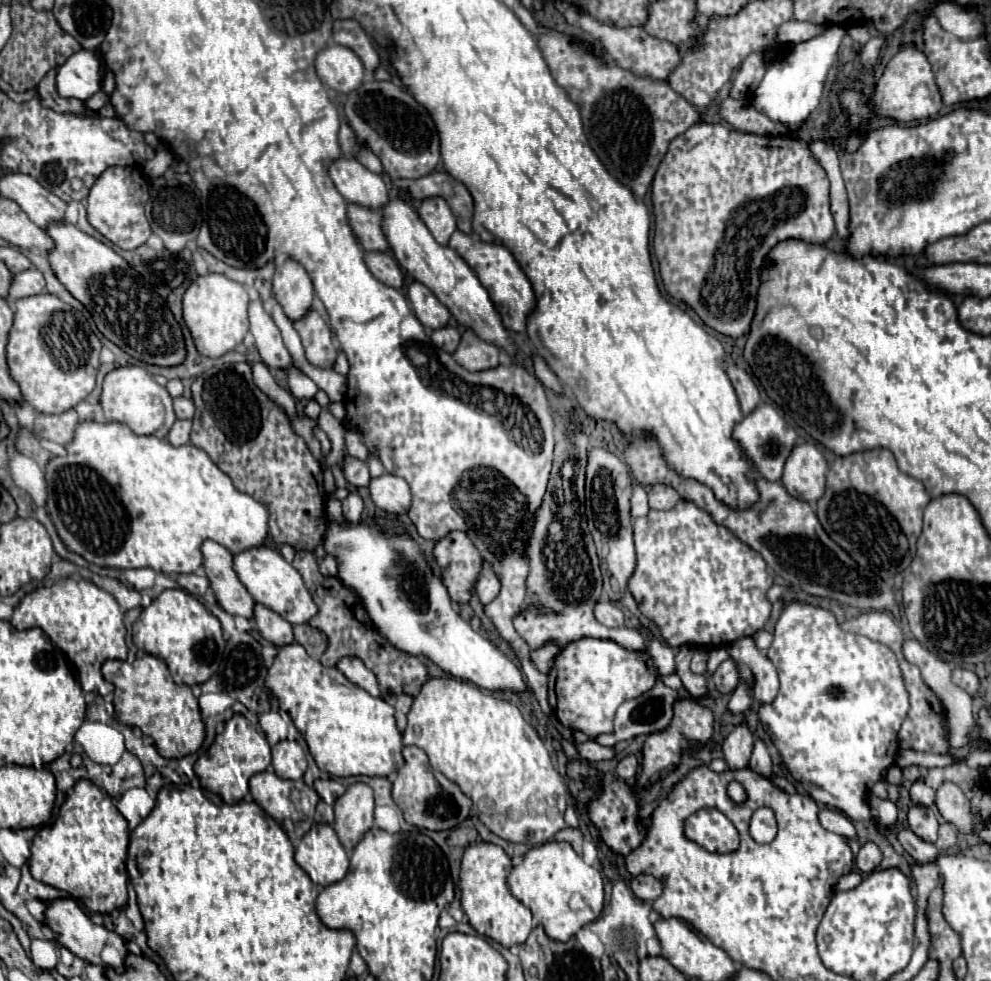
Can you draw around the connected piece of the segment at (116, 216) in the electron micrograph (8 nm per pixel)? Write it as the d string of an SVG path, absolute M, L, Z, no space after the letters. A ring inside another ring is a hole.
M109 167L91 187L87 197L87 219L89 223L113 245L121 249L141 247L149 235L151 227L145 217L144 205L149 199L149 183L143 173L135 167Z

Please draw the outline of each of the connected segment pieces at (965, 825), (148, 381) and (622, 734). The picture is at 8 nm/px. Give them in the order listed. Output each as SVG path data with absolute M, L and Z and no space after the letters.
M943 783L937 789L937 801L935 801L939 813L943 815L943 819L951 825L955 825L955 829L959 833L975 833L975 821L973 815L969 811L969 801L963 795L963 791L953 785L953 783Z
M117 367L107 373L103 381L101 407L107 421L127 425L135 435L153 435L163 439L169 427L177 421L173 411L173 399L165 387L161 387L145 369L141 367Z
M661 681L641 697L625 701L615 713L615 739L623 741L663 731L671 723L675 701L677 691Z

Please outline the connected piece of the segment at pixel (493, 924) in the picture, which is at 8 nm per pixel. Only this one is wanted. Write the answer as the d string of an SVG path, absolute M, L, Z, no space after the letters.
M491 843L469 845L463 853L459 875L459 889L461 889L461 907L467 915L469 925L479 933L485 935L505 947L513 947L517 943L525 943L533 923L531 911L511 895L507 887L507 871L511 869L511 859L507 853Z

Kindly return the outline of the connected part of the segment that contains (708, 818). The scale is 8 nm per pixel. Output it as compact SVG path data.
M713 809L697 811L685 819L685 837L705 847L705 851L729 853L739 847L739 835L733 823L729 823L721 811Z

